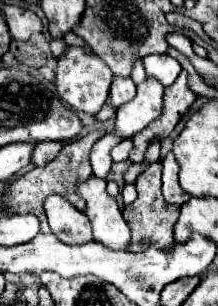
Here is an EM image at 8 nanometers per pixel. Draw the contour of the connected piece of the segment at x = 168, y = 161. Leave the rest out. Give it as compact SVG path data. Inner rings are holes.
M168 153L162 161L162 193L164 193L164 199L168 203L174 203L174 205L182 205L190 199L188 193L184 193L184 189L180 187L178 183L178 161L174 157L174 153Z

